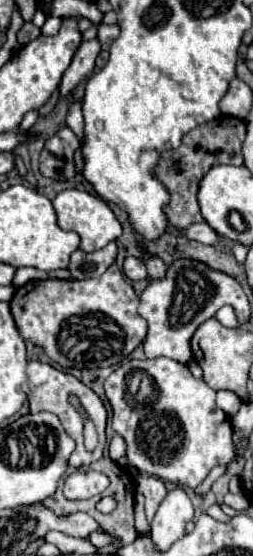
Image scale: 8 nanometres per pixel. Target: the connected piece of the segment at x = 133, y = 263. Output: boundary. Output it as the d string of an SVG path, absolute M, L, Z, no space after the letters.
M127 258L125 264L123 264L123 272L131 280L145 280L149 276L145 264L139 258Z

